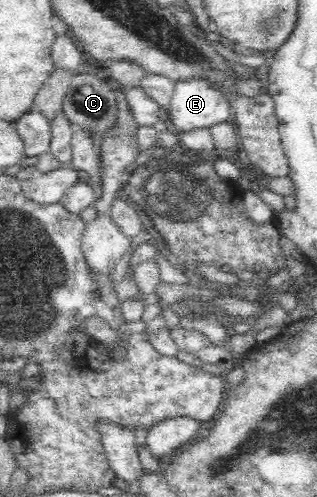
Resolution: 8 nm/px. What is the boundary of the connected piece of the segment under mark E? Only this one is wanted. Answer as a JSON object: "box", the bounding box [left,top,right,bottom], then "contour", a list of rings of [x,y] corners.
{"box":[167,80,232,136],"contour":[[[200,80],[175,82],[170,105],[167,109],[169,111],[169,127],[179,136],[198,129],[209,131],[213,126],[232,119],[228,100],[220,92]]]}

